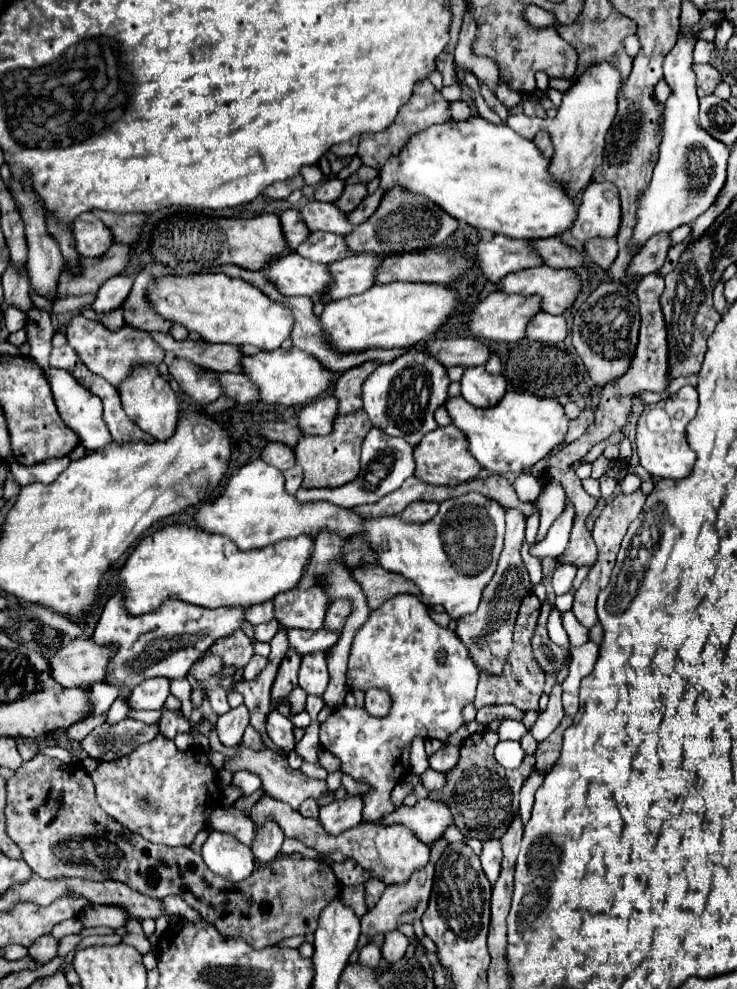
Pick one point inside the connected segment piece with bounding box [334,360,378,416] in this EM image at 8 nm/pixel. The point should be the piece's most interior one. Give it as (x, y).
(347, 390)

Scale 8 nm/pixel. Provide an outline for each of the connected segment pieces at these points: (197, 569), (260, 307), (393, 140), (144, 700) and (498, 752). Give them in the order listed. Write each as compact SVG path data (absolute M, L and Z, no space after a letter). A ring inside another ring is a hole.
M166 526L140 540L132 556L126 560L118 580L124 590L126 608L132 616L156 610L166 598L184 600L204 608L262 604L276 594L298 586L302 568L312 554L312 544L312 536L300 534L262 550L240 552L228 536L208 534L188 526Z
M168 274L160 280L148 284L148 302L164 320L172 324L182 324L188 330L200 334L208 342L224 344L252 344L264 350L276 350L290 336L294 318L288 308L272 302L268 296L258 292L252 284L242 278L232 278L226 274L188 274L176 276Z
M424 80L420 84L416 84L414 88L414 94L410 98L408 104L404 104L404 108L400 108L396 120L384 130L384 132L378 132L378 134L364 134L360 138L360 146L358 146L358 158L362 160L362 164L366 166L372 166L372 168L380 168L384 166L384 162L394 156L406 142L406 138L418 130L424 130L432 124L442 124L450 120L450 102L432 86L430 80Z
M156 676L136 686L128 698L128 704L134 710L160 710L168 694L170 694L170 680L164 676Z
M498 742L496 748L494 748L494 756L496 756L496 762L504 768L518 768L522 758L524 758L524 752L520 748L520 742Z

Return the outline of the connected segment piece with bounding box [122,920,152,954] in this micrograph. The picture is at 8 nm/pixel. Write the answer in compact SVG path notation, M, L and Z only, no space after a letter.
M130 920L130 922L126 922L126 924L124 924L124 928L128 930L128 934L122 938L122 942L126 942L126 944L134 946L140 954L148 954L148 952L152 950L152 944L150 944L150 940L146 938L146 934L142 932L140 922Z

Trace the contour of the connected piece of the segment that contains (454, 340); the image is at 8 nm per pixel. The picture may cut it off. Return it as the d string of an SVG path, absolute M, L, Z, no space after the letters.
M446 336L446 338L434 338L424 344L428 352L438 358L446 368L448 366L484 366L490 358L490 348L474 338L458 338L458 336Z

